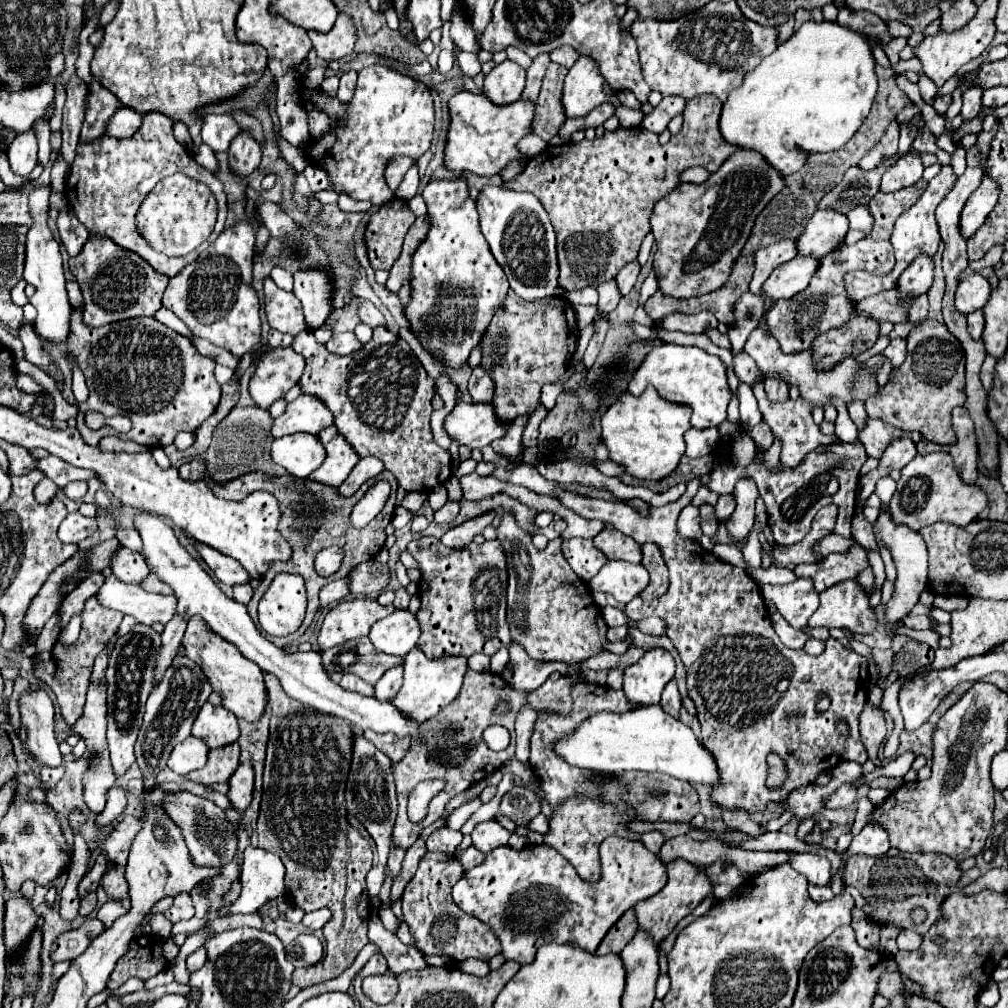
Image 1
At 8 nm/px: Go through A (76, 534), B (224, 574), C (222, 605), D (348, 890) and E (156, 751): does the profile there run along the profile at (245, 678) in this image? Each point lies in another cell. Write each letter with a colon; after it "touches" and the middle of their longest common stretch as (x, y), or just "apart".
A: apart
B: apart
C: touches (222, 638)
D: touches (265, 687)
E: touches (201, 669)

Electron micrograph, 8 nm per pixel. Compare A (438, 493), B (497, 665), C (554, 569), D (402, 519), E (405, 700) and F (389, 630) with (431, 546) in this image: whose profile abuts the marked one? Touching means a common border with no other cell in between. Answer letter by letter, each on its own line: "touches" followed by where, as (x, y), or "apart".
A: apart
B: touches (498, 650)
C: touches (505, 588)
D: apart
E: touches (440, 657)
F: touches (420, 629)

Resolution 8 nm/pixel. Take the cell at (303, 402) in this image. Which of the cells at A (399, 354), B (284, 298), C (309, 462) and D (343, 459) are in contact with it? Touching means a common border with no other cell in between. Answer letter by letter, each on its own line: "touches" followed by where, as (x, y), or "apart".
A: touches (323, 403)
B: apart
C: touches (296, 433)
D: touches (324, 429)

